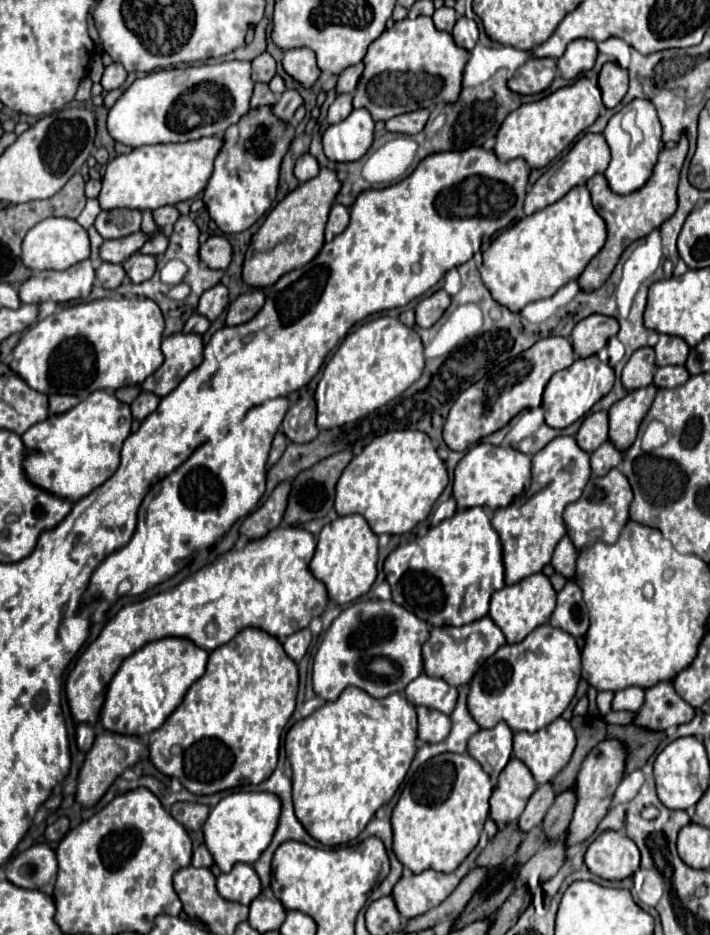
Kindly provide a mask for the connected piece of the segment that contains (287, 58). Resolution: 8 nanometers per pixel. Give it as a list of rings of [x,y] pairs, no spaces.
[[[295,48],[295,50],[285,50],[283,56],[283,68],[303,86],[313,86],[321,74],[315,62],[315,52],[307,48]]]

